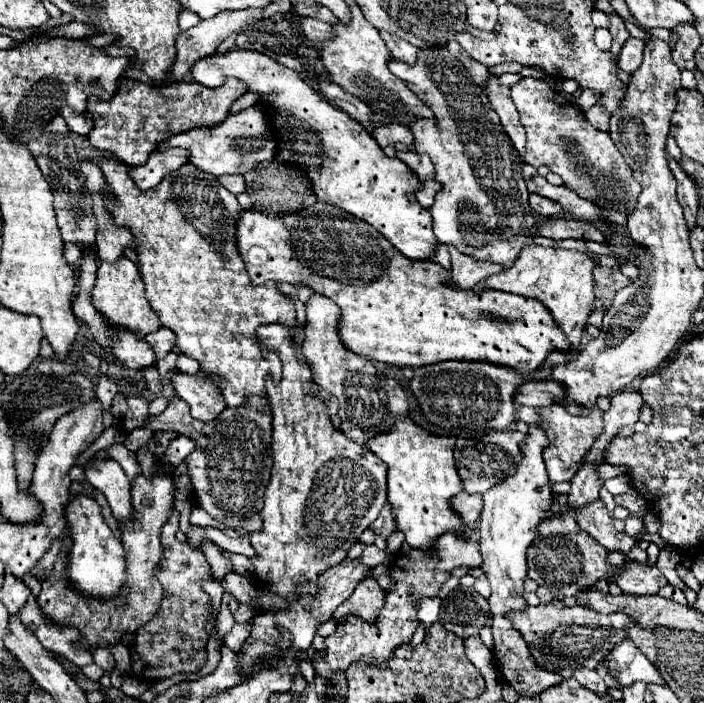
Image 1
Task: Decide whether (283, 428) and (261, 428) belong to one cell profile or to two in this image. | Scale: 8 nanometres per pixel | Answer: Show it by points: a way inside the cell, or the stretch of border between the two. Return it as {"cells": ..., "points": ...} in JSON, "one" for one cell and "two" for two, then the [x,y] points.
{"cells":"two","points":[[262,508],[264,506],[266,487],[270,482],[271,470],[273,467],[272,412],[271,405],[269,404],[269,398],[267,397]]}

